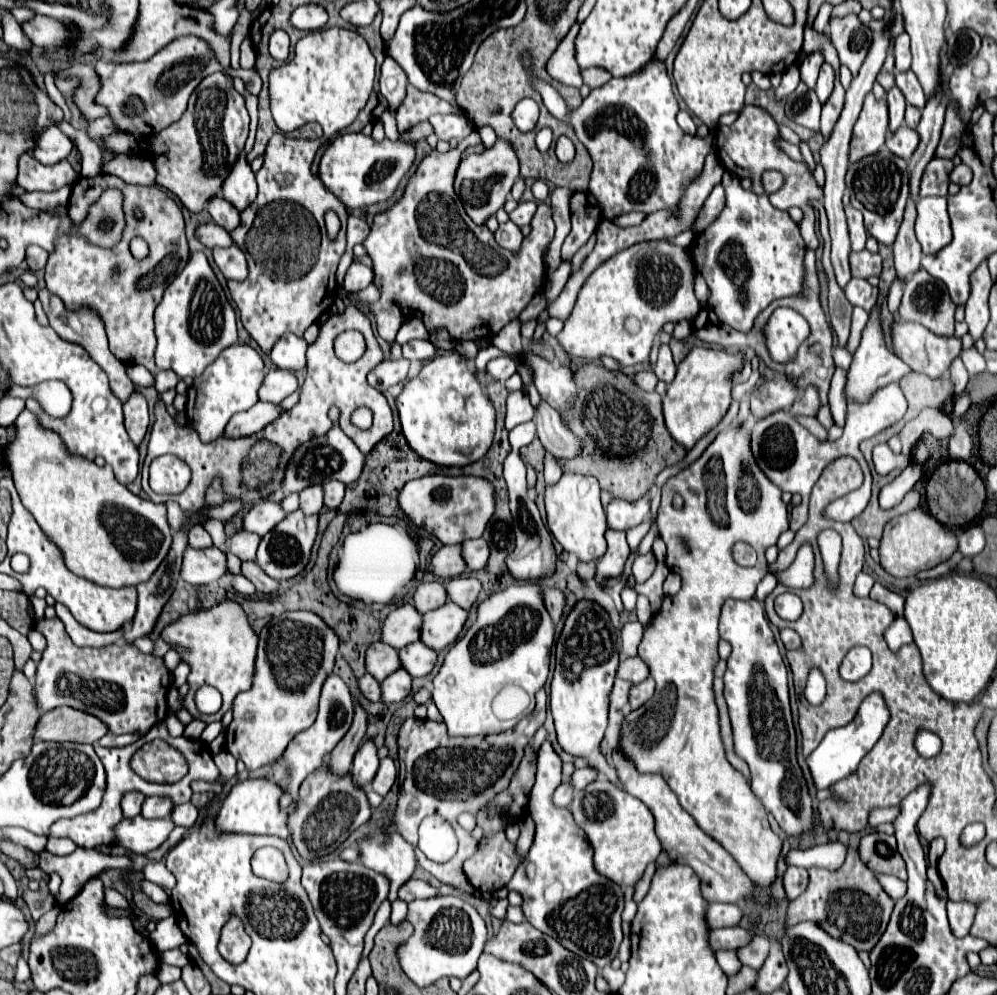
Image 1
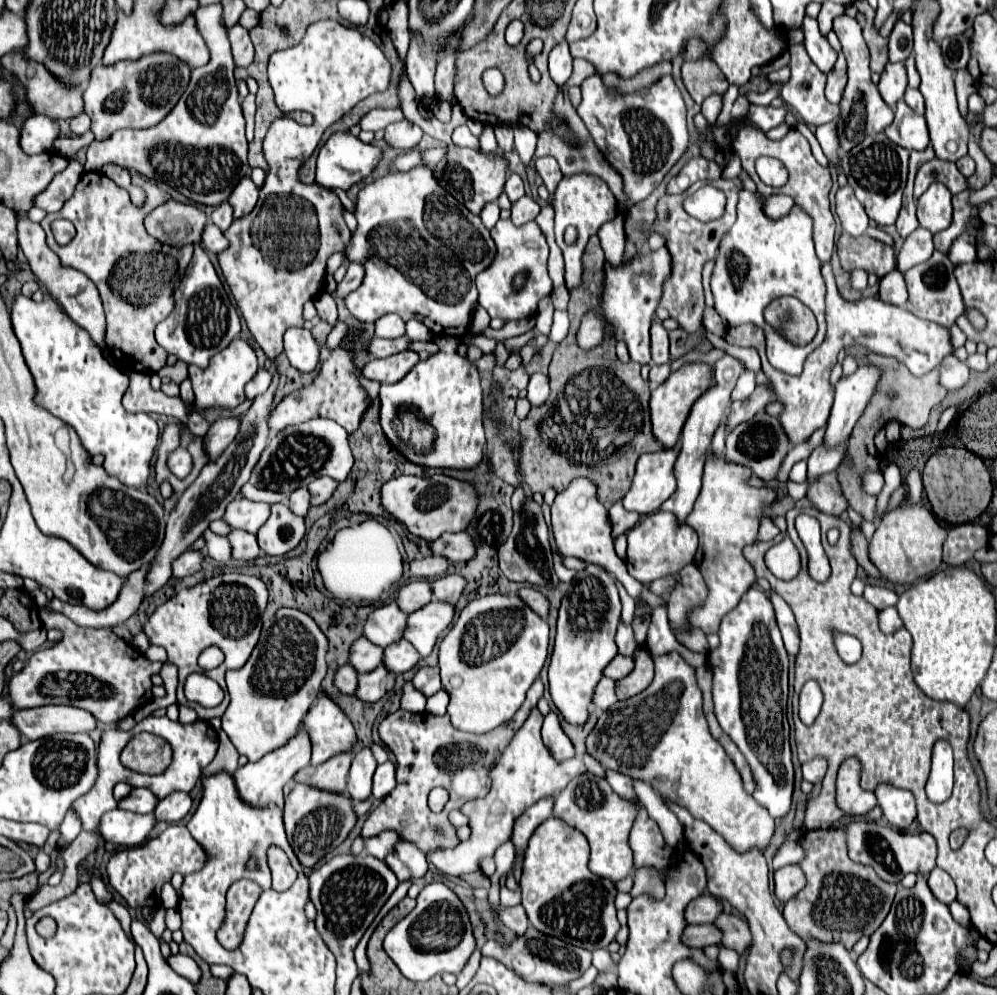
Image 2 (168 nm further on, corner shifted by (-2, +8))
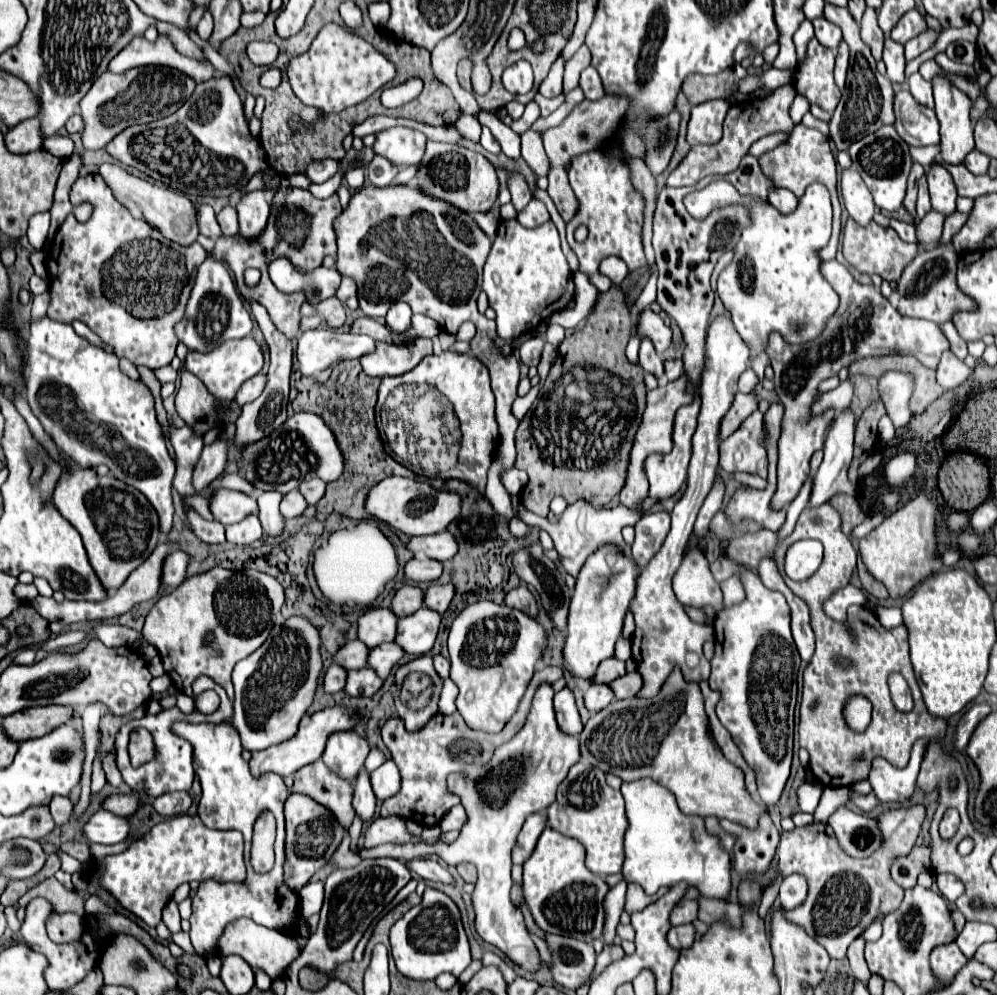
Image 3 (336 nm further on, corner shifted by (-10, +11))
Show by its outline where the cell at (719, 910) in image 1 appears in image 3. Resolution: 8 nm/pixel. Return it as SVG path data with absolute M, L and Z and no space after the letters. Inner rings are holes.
M680 900L680 902L672 908L672 912L670 912L670 924L672 924L672 926L690 924L690 922L696 918L696 914L698 914L696 908L698 908L698 906L696 906L696 900Z

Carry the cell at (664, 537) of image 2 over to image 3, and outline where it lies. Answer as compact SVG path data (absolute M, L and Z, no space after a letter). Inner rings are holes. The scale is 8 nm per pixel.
M668 512L644 514L634 528L636 528L636 538L630 552L636 558L638 566L644 568L652 560L652 556L660 550L670 530L670 514Z

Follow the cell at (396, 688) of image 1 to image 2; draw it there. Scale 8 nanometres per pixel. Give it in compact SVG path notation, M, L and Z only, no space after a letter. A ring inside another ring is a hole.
M380 665L378 669L358 677L358 693L356 693L356 697L360 697L362 701L368 701L368 703L376 703L388 691L394 689L394 683L396 683L396 675L390 673L384 665Z

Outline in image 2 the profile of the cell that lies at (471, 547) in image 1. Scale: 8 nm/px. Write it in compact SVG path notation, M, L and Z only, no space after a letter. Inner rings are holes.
M466 531L446 533L436 541L432 541L430 547L434 555L444 555L454 563L466 563L476 557L476 543Z

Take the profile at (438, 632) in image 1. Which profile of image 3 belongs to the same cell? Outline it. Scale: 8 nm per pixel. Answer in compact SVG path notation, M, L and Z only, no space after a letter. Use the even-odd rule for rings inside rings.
M420 608L416 614L398 620L394 642L406 652L414 656L426 654L436 640L442 616L434 614L434 610Z

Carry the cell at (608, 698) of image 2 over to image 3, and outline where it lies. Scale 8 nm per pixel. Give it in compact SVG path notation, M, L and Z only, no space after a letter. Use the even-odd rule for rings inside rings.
M592 684L584 692L584 706L590 712L598 712L598 710L606 708L612 700L614 700L614 694L612 694L612 690L606 684Z

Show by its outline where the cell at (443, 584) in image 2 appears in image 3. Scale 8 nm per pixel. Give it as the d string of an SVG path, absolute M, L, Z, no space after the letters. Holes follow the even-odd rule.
M432 584L424 592L424 606L434 610L434 612L438 612L438 614L444 614L448 604L450 604L450 600L452 600L452 596L454 596L452 584L444 584L444 586Z

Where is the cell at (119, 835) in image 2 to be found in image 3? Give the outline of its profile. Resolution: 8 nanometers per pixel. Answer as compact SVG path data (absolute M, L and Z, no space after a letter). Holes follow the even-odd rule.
M98 810L82 826L82 832L90 844L118 844L128 838L130 824L126 818L118 818L108 810Z

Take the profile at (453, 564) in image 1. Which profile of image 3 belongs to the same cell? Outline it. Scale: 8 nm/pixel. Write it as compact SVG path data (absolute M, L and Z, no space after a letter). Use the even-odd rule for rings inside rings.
M412 558L404 566L404 576L414 582L434 582L440 578L440 574L442 574L442 564L430 558L424 558L424 560Z

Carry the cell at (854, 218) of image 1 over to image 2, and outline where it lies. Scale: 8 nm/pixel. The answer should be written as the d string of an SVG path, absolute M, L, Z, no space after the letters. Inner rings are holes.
M850 185L838 189L836 213L842 221L844 231L850 233L852 237L860 237L868 229L868 215L864 211L864 207L858 203L858 199L854 197L854 191L850 189Z

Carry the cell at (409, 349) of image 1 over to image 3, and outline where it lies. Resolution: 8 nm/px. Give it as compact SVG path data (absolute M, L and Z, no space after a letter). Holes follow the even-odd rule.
M308 330L298 338L298 364L304 376L316 376L318 372L348 360L360 358L362 354L374 350L374 338L352 336L340 330Z

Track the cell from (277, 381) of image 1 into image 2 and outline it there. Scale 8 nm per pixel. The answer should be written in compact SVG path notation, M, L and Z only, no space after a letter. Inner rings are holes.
M260 369L260 371L256 373L256 377L250 381L250 385L246 385L246 395L248 395L248 399L254 399L256 395L266 393L266 389L270 387L270 383L272 383L272 373L270 373L268 369Z

